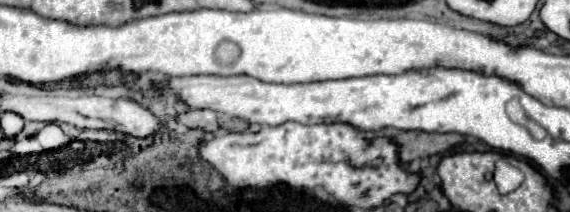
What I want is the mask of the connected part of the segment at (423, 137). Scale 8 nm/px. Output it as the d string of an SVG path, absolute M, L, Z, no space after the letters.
M393 132L395 142L399 144L399 158L403 164L411 164L415 158L433 156L447 152L453 146L465 142L461 134L435 134L435 132Z

